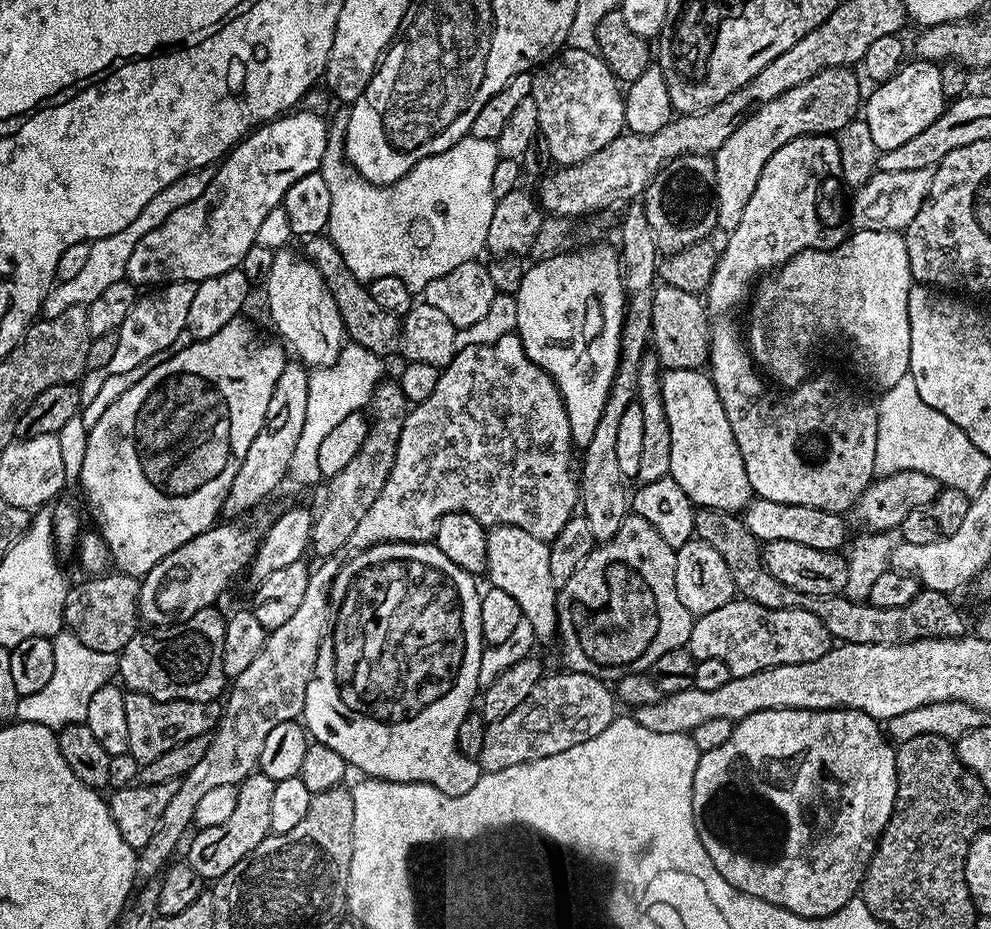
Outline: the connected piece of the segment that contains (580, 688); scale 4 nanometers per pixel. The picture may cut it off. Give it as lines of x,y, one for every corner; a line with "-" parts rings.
559,671
553,676
545,675
538,681
530,696
517,709
510,710
506,718
498,718
487,725
486,742
482,742
482,750
478,757
478,763
484,772
506,770
506,766
518,766
538,758
550,758
550,754
562,754
570,750
570,746
578,746
602,734
602,730
606,730
606,726
610,726
610,722
616,719
618,701
613,689
605,681
585,672

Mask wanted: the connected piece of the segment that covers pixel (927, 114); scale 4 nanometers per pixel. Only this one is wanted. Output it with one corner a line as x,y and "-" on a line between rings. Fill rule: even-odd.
909,59
888,80
879,81
862,104
862,118
870,126
874,146
881,152
894,150
902,142
910,142
914,134
926,130
944,113
946,101
942,94
940,64
931,60

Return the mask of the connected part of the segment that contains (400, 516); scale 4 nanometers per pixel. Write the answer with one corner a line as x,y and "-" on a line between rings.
513,334
511,336
503,336
498,338
492,344
475,344
474,346
466,346
459,349
456,356
448,365
442,369
440,377
438,378
438,386
434,386
434,394
430,394
430,398
426,398
426,402
415,405
409,411
406,422
402,426
402,438
398,438
398,454
394,454
394,466
390,466
390,478
386,478
386,486
382,486
382,494
378,494
377,500
370,505
370,510
366,510
366,518
362,518
362,522
358,522
358,527
354,530
354,534
350,534
347,547
351,549
353,553
362,552
365,548
374,546
375,544
422,544
431,541
436,534
436,524
446,514
451,512
465,512
470,514
474,518
478,518
478,522
485,526
493,526
505,524
506,526
518,526
518,530
526,530
526,534
534,534
534,538
550,542
558,534
558,530
562,530
562,526
566,526
566,522
577,511
578,505
581,503
580,499
580,486
578,483
578,472
574,467
574,460
572,464
572,452
574,453
574,445
572,442
572,431
570,430
570,418
566,412
566,406
564,405
564,399
562,394
558,390
558,386
550,378
550,374
545,368
540,368
529,356
526,354
526,350
522,346
520,337

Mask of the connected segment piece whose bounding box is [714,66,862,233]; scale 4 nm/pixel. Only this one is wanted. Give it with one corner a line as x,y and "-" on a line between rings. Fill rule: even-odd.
843,66
827,68
814,74
800,86
794,86
794,90
786,90
784,94
778,94
778,98
774,98
774,102
766,102
766,106
762,106
754,114
750,114
750,118
746,118
746,122
742,122
742,126
738,126
738,130
734,130
734,134
730,134
730,138
726,138
726,142
722,142
722,146
714,154
716,161
714,187
716,209
718,210
717,222
721,229
724,228
725,233
732,232
734,226
738,226
738,222
742,222
742,213
746,211
746,202
750,202
750,194
754,194
754,186
758,186
758,174
762,174
762,166
766,166
766,162
770,158
770,154
774,154
774,150
782,150
782,146
786,146
786,142
799,136
839,134
851,120
857,119
858,109
862,104
861,77
859,75
856,77
852,72
855,71
851,67

